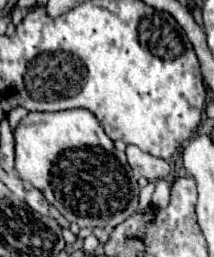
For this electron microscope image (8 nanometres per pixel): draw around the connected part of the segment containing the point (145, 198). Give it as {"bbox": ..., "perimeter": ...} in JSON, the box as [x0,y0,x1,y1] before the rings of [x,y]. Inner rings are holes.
{"bbox":[137,183,155,213],"perimeter":[[[149,183],[149,185],[141,189],[139,194],[139,209],[137,212],[142,213],[146,210],[147,205],[150,205],[153,189],[155,189],[155,183]]]}

